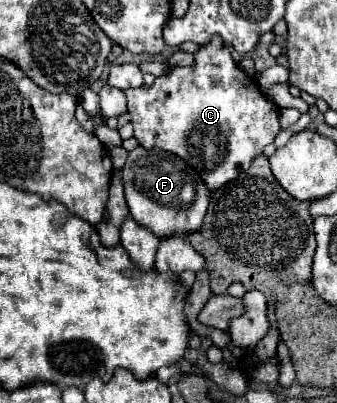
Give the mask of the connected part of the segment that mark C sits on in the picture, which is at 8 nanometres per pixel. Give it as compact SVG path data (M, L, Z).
M212 38L212 42L200 46L194 58L196 68L176 66L170 68L166 74L158 76L152 88L140 86L126 90L128 114L134 126L134 138L144 148L162 148L180 156L200 174L208 190L218 190L226 182L234 180L240 172L248 170L252 158L274 142L280 132L278 108L260 92L258 84L240 70L222 38Z

